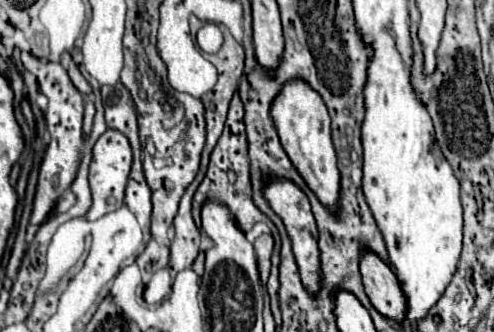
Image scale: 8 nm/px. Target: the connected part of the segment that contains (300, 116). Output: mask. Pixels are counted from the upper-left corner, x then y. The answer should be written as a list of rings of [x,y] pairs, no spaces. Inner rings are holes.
[[[302,80],[288,82],[280,92],[280,96],[272,102],[272,118],[286,154],[290,156],[300,176],[306,180],[308,188],[332,214],[338,214],[340,170],[338,170],[336,150],[330,138],[330,116],[322,98],[314,90],[310,90],[310,86],[306,86],[306,82]]]

